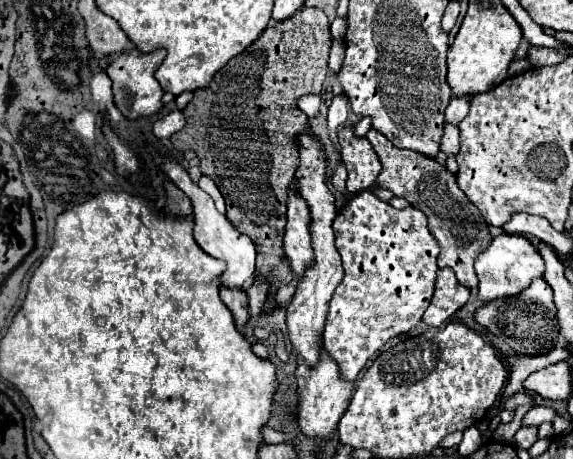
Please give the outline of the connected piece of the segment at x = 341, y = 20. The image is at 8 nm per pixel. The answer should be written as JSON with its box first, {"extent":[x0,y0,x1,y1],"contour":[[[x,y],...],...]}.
{"extent":[330,16,348,42],"contour":[[[336,16],[336,18],[334,18],[334,22],[332,22],[332,26],[330,26],[334,40],[340,40],[340,42],[342,42],[342,38],[344,38],[344,34],[346,34],[346,22],[348,22],[348,16]]]}

